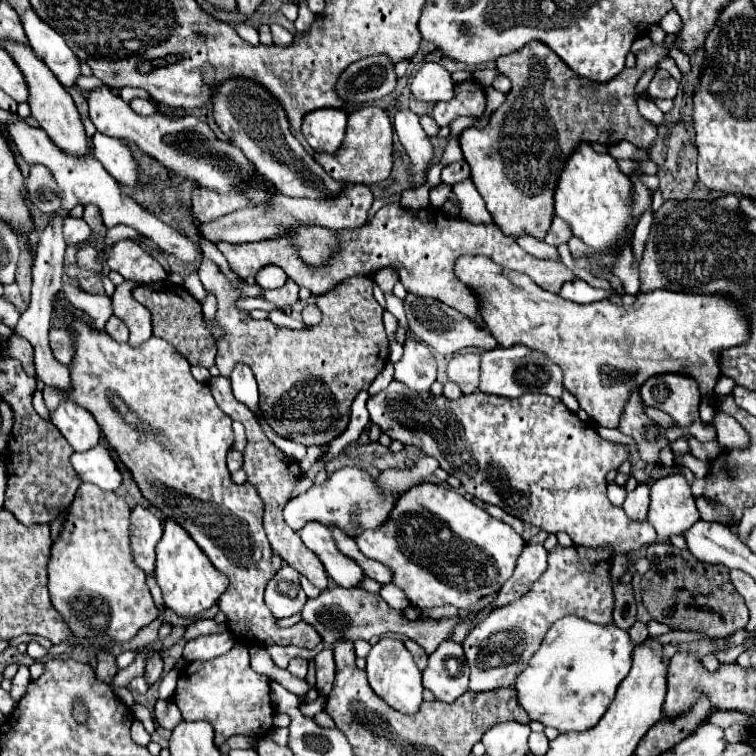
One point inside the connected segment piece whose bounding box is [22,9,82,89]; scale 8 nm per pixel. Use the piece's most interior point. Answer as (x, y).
(47, 44)

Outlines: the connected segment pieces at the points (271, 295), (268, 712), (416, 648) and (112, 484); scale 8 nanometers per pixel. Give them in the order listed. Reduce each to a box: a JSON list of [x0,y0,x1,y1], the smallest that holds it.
[[262,279,300,309],[174,645,276,745],[404,639,428,671],[72,443,122,491]]

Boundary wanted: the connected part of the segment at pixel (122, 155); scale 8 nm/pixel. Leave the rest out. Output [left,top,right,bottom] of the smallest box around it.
[92,133,138,187]

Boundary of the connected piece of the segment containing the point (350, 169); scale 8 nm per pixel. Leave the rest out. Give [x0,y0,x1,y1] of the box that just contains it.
[314,107,392,183]

